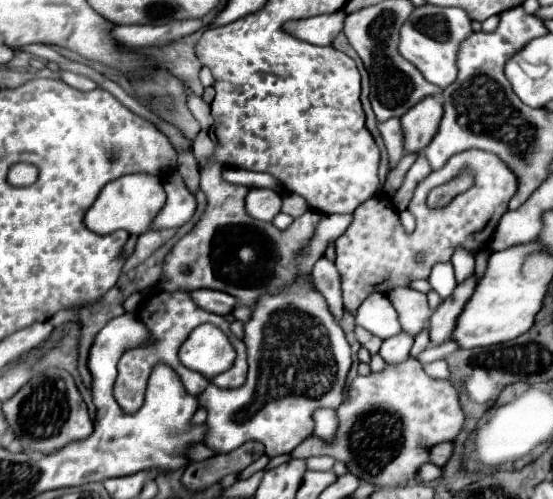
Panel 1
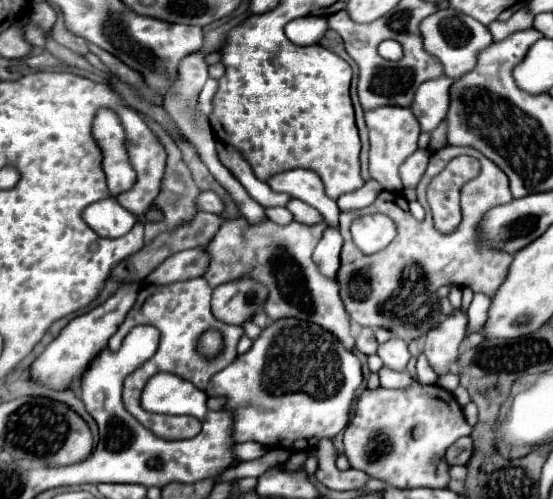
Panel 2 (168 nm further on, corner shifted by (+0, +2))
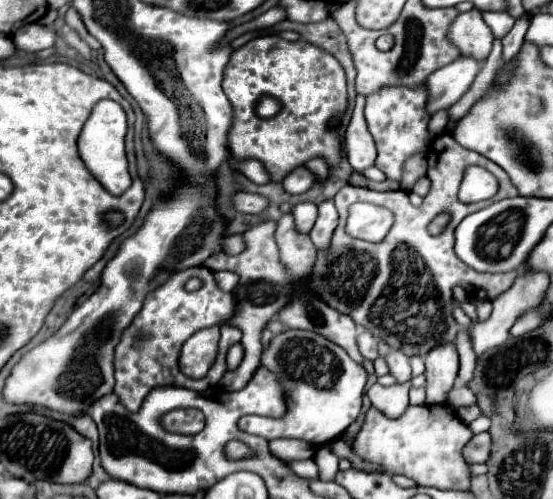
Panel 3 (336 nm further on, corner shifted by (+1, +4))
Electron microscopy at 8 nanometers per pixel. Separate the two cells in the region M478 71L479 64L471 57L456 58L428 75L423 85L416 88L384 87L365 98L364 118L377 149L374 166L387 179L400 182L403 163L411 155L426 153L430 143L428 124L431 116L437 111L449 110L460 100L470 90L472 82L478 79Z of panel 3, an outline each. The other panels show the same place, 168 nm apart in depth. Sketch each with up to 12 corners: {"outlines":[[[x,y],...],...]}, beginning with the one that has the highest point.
{"outlines":[[[462,57],[428,75],[428,114],[449,110],[478,79]],[[425,84],[365,98],[374,166],[400,182],[429,148]]]}

